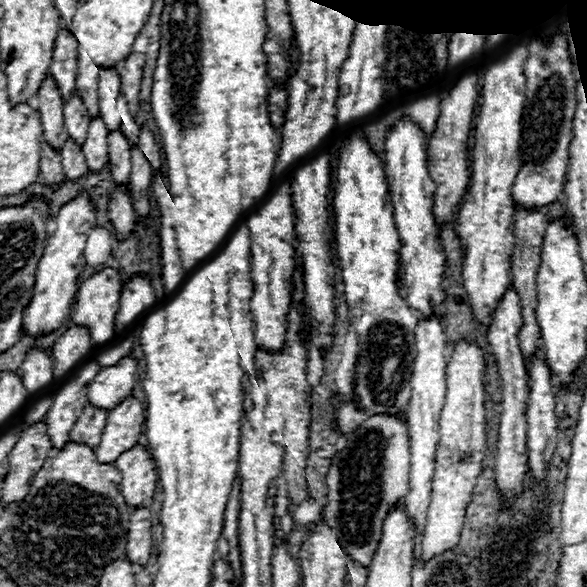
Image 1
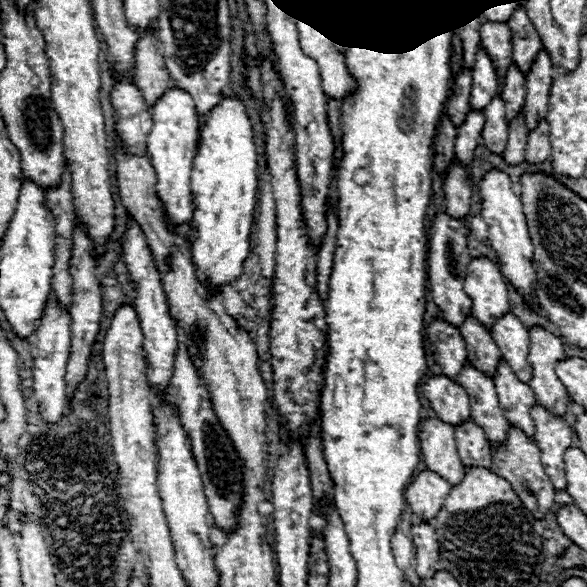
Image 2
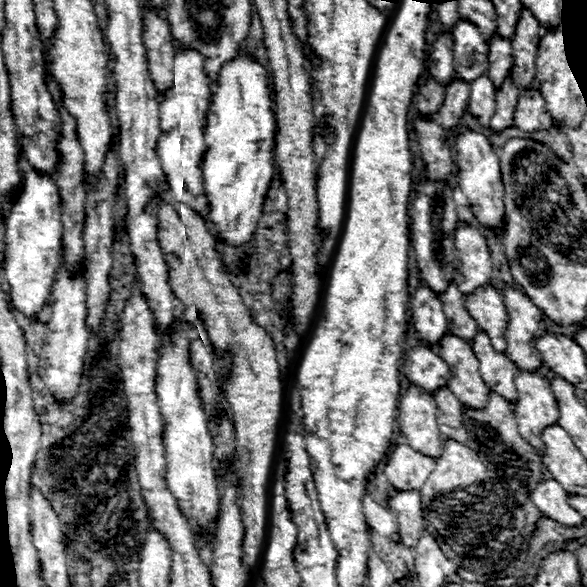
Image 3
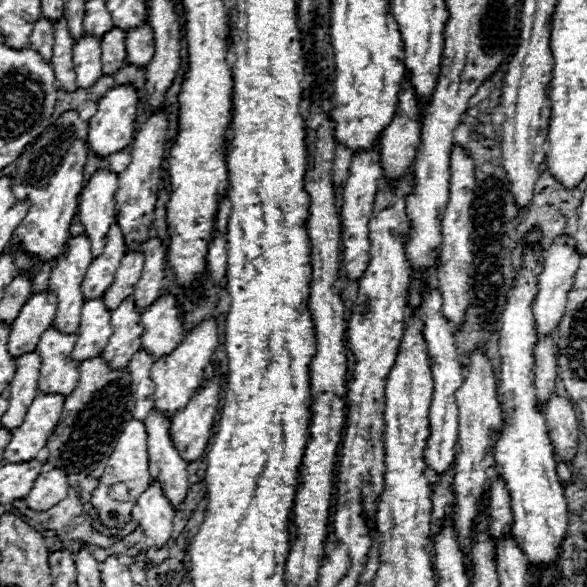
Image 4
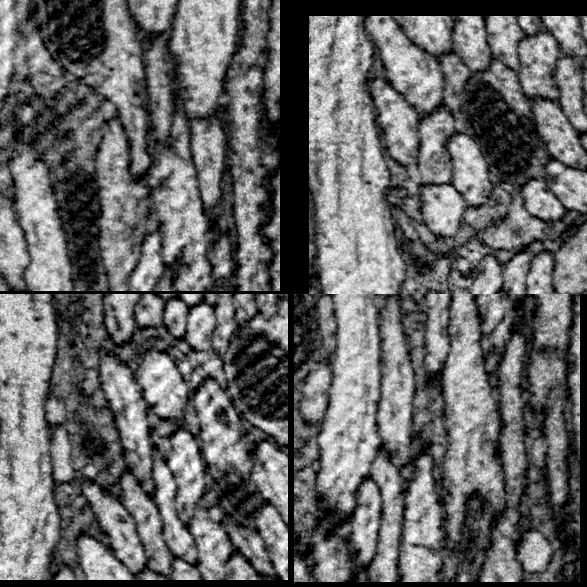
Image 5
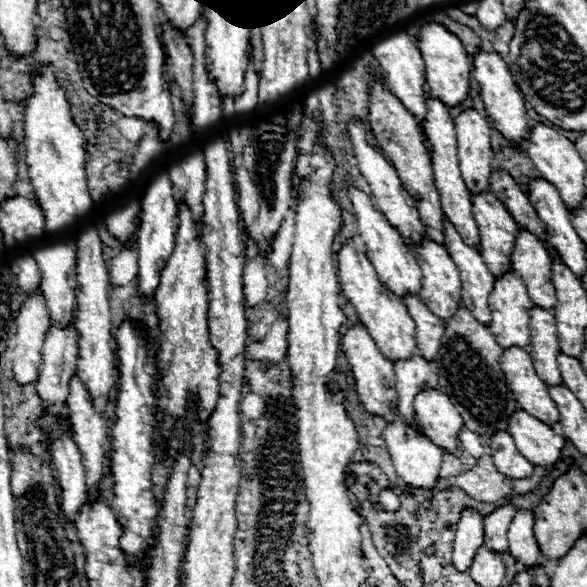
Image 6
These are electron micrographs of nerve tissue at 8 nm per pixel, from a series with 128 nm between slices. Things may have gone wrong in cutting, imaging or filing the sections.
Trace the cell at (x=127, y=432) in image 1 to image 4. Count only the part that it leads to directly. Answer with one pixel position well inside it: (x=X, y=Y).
(x=176, y=377)

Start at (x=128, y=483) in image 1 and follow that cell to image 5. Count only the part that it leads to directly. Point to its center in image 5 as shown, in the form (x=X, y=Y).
(x=397, y=118)

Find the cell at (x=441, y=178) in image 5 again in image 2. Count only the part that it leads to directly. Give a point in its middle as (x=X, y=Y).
(x=424, y=537)

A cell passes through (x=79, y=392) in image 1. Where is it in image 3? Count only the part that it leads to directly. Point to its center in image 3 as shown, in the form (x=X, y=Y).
(x=467, y=384)

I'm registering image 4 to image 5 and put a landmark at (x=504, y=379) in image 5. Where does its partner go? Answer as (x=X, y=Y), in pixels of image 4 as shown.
(x=368, y=384)

